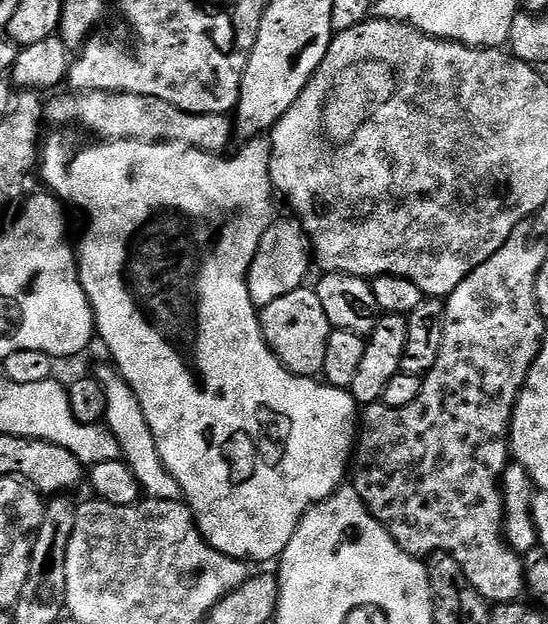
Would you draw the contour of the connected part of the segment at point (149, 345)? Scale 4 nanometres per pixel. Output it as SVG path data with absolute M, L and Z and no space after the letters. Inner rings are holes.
M67 136L46 137L41 148L41 172L46 187L64 205L72 204L87 215L87 229L83 241L77 244L79 281L91 303L95 315L95 330L98 339L111 351L114 367L128 386L137 394L141 410L145 410L145 422L153 430L161 462L177 478L183 500L195 515L199 532L207 542L221 554L234 560L263 564L266 560L278 561L285 546L293 538L301 518L306 512L334 492L344 487L349 469L353 464L353 453L357 447L357 433L361 427L361 408L345 388L335 388L326 382L309 376L295 376L278 360L271 347L265 342L259 325L259 312L249 294L247 275L253 258L259 250L265 230L277 218L275 199L277 193L271 183L271 141L267 138L248 140L236 156L202 152L200 148L189 148L186 144L169 144L149 140L108 140L91 142L75 156L75 144Z

